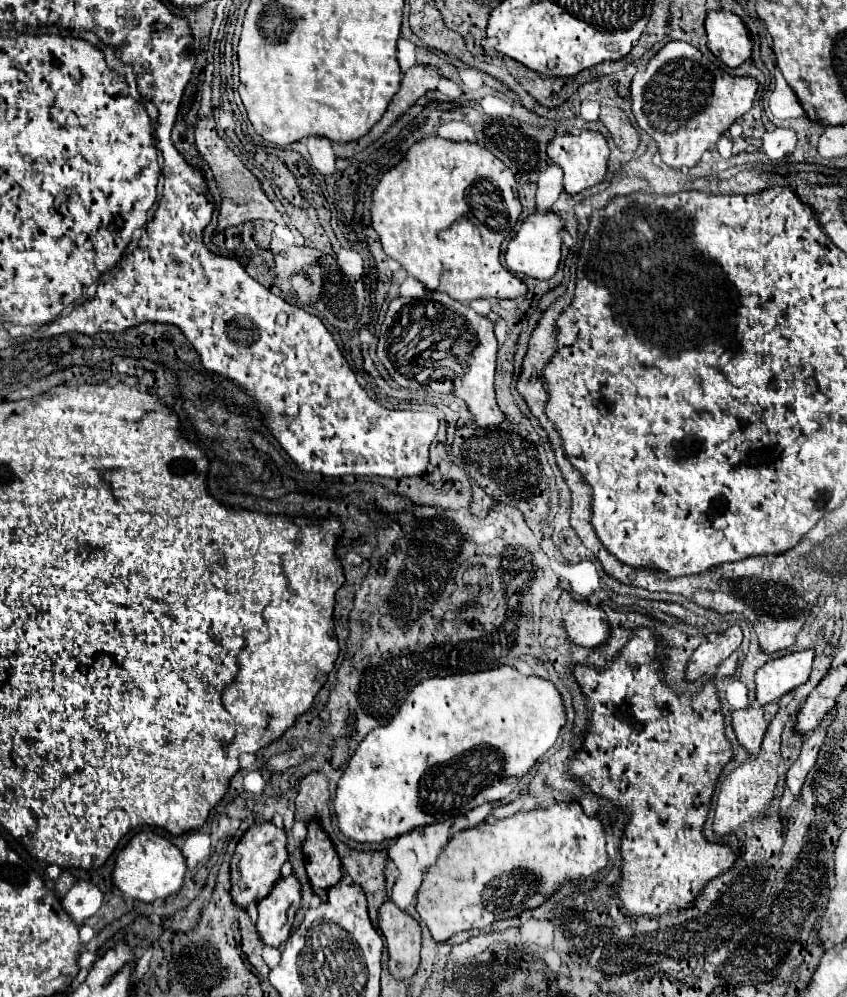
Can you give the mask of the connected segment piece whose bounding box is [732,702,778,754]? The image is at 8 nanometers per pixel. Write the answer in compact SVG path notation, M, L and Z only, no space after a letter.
M778 702L760 706L760 708L742 708L742 710L734 710L732 714L732 726L734 732L740 740L740 744L750 752L750 754L758 754L760 752L760 744L764 738L764 732L772 720L772 716L776 716L778 712Z

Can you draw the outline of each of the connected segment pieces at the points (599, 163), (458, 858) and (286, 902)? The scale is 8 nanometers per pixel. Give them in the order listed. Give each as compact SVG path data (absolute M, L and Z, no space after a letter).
M584 130L582 134L574 136L574 134L566 134L560 138L554 138L548 144L548 156L554 164L558 164L564 170L564 190L568 194L578 194L586 188L592 188L596 184L600 184L606 178L606 170L608 170L608 156L610 156L610 148L604 140L604 136L600 132L592 132L592 130Z
M562 802L550 808L534 808L528 812L518 812L494 824L484 822L474 828L466 828L454 834L452 840L448 840L436 864L432 864L432 868L428 868L428 872L424 874L422 886L418 890L416 910L426 922L432 938L438 942L444 942L450 936L470 928L486 928L494 920L518 916L522 912L524 898L528 908L536 908L544 902L544 898L556 892L562 882L590 878L600 872L608 864L604 832L606 824L598 816L586 816L578 802Z
M296 876L278 880L274 890L258 902L256 932L266 946L278 948L288 940L294 914L300 908L300 884Z

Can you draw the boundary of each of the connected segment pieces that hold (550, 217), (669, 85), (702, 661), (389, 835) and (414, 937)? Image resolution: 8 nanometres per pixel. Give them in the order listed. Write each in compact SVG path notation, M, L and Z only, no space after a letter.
M552 210L546 212L532 212L520 226L518 234L510 240L508 250L506 250L506 266L510 272L522 272L532 278L548 280L556 274L558 262L560 262L560 246L562 238L560 232L564 230L564 220L554 214Z
M668 42L642 72L636 72L632 80L632 112L638 126L650 134L666 164L674 168L692 168L698 164L706 150L716 146L716 140L752 108L758 82L754 78L734 78L718 64L708 60L698 48L684 42Z
M732 624L728 630L720 632L716 640L704 640L688 662L686 678L688 680L702 678L706 672L720 666L740 646L740 642L742 642L742 628L738 624Z
M498 666L492 670L484 670L484 672L470 672L470 674L422 680L420 684L416 684L416 688L412 688L412 692L408 694L404 704L400 704L392 722L388 722L382 728L374 728L370 734L366 734L366 738L358 744L354 756L350 758L342 778L336 784L336 796L332 800L338 828L346 838L356 840L356 842L384 842L384 840L398 838L404 832L410 832L414 828L424 828L424 826L436 824L440 820L462 816L480 804L502 800L516 788L518 780L536 764L536 760L554 746L554 742L560 734L560 728L564 724L566 724L566 714L564 714L562 698L560 698L560 692L556 690L556 686L550 680L544 680L538 676L524 676L510 666Z
M388 900L378 908L378 926L388 944L388 972L396 976L396 980L410 980L420 966L420 924Z

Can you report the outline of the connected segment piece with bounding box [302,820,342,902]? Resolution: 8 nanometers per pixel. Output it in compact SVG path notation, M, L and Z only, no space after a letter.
M318 822L308 824L308 836L302 844L302 852L306 862L306 874L310 878L310 886L314 894L320 896L320 900L326 900L326 892L336 886L342 878L340 872L340 858L328 838L328 834L322 832Z

